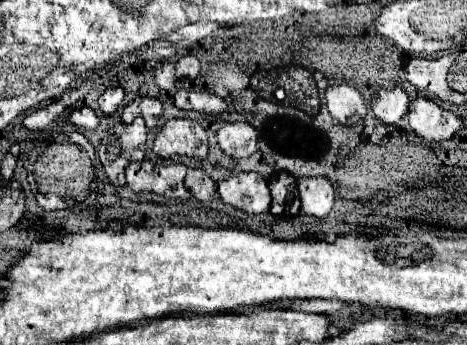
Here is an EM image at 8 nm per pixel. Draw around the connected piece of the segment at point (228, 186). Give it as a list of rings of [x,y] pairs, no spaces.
[[[240,172],[218,182],[220,198],[248,214],[264,214],[270,210],[268,182],[258,172]]]

